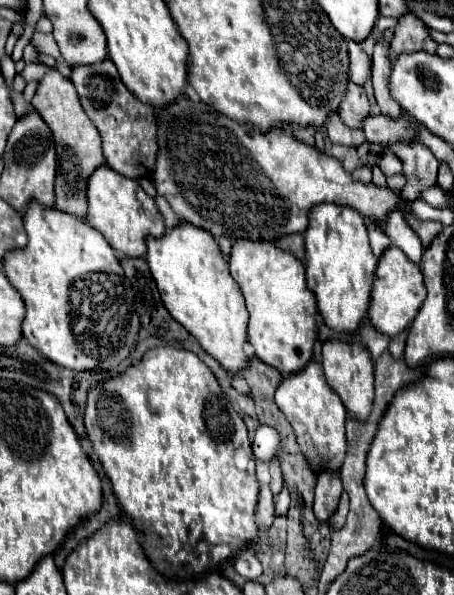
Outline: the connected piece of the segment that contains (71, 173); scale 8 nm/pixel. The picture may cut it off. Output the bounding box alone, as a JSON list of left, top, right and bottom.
[30,69,106,219]

